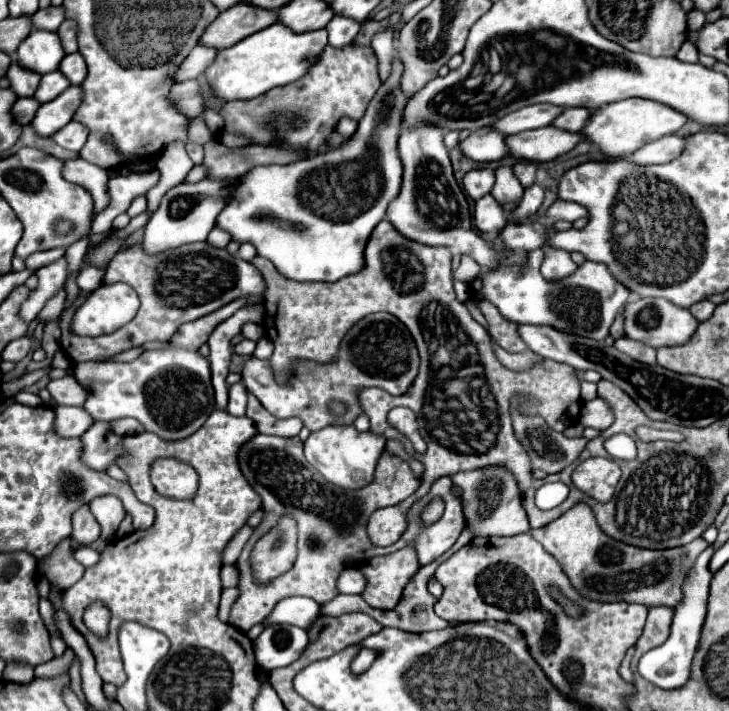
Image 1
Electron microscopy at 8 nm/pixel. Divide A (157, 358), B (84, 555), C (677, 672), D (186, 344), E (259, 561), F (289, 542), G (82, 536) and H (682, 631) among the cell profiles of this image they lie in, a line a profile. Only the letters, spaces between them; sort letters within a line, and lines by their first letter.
A D
B
C H
E F
G

